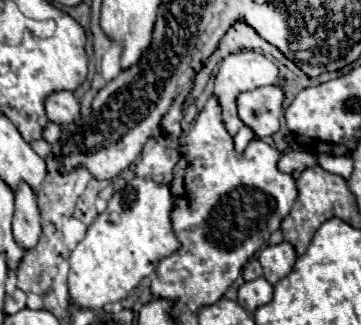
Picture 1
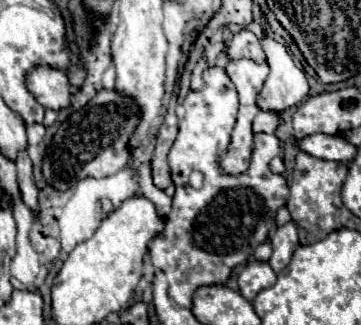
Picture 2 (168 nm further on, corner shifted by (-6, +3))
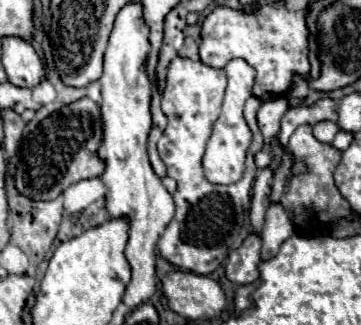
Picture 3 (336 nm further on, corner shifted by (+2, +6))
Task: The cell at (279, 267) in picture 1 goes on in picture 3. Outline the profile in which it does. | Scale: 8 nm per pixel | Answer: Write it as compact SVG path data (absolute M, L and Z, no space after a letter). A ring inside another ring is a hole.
M270 204L264 218L264 234L262 234L262 260L270 260L278 254L284 240L294 234L294 224L280 204Z

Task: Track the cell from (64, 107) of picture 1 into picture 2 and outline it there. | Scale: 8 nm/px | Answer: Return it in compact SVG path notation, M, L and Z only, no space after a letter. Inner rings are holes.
M36 65L32 73L26 77L28 91L34 99L46 109L62 109L70 105L70 91L68 91L68 77L60 69L52 69L48 65Z

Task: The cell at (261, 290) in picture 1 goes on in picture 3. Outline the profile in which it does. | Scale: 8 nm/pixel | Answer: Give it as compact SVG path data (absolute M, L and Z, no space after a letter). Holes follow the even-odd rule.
M250 234L244 244L226 258L226 278L238 286L260 278L260 238Z

